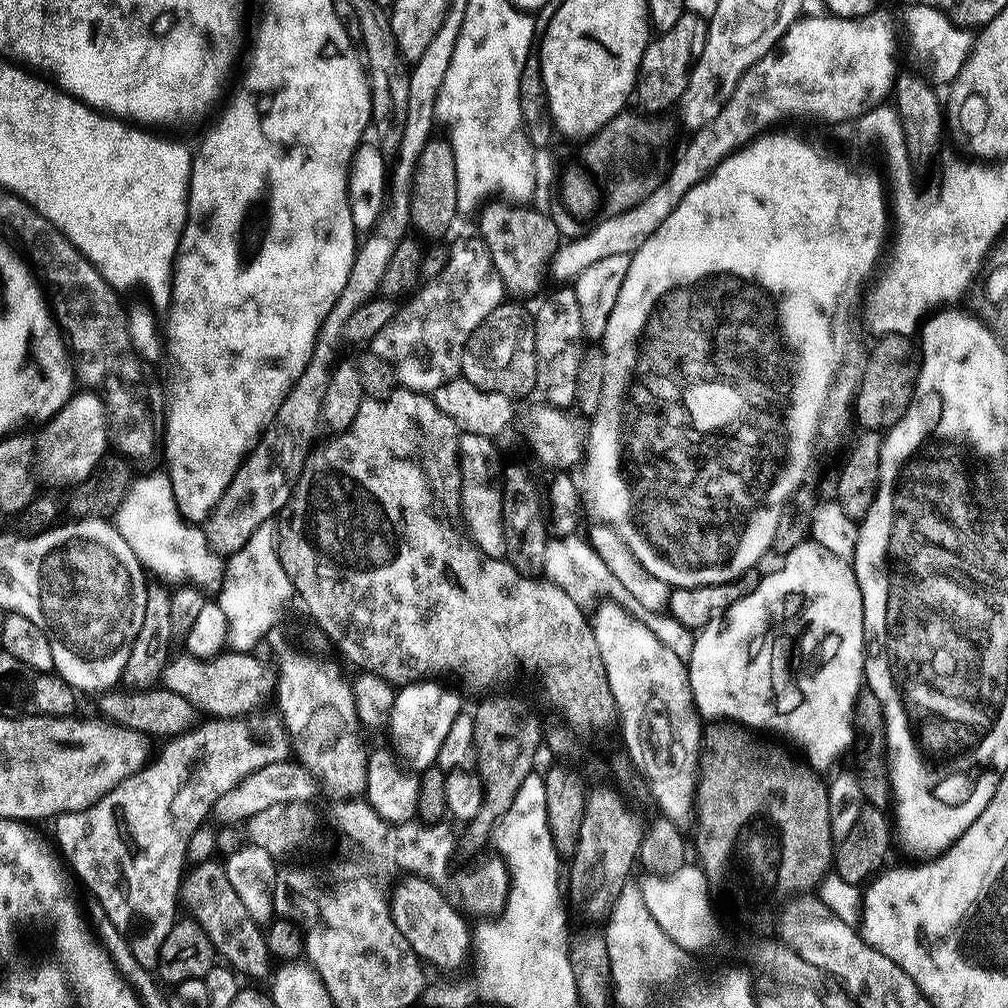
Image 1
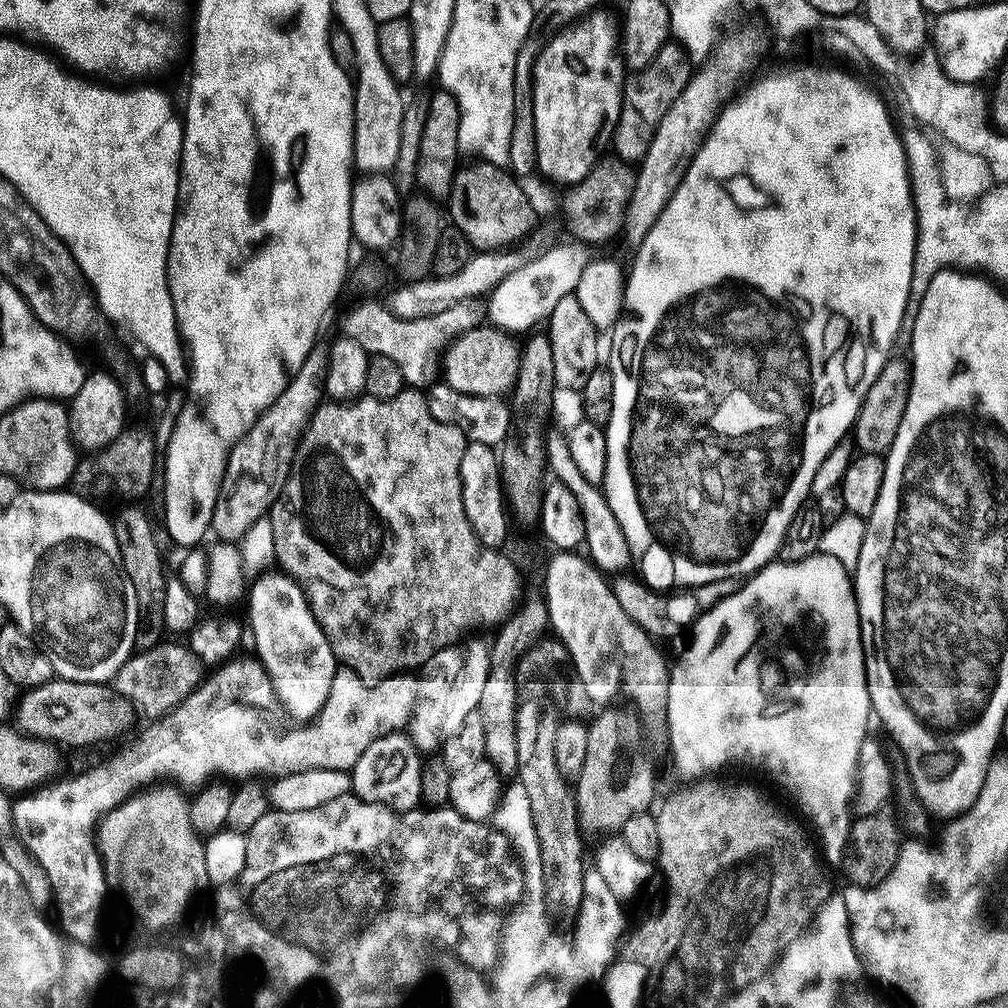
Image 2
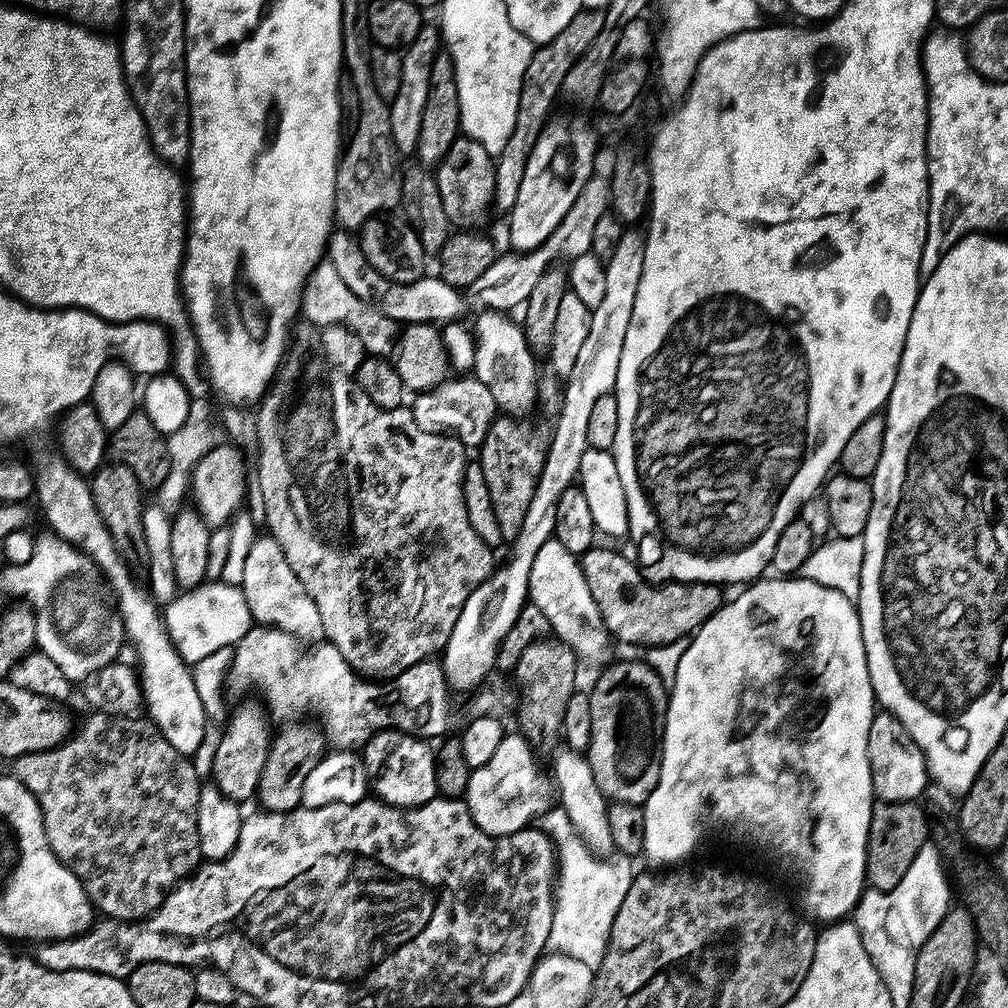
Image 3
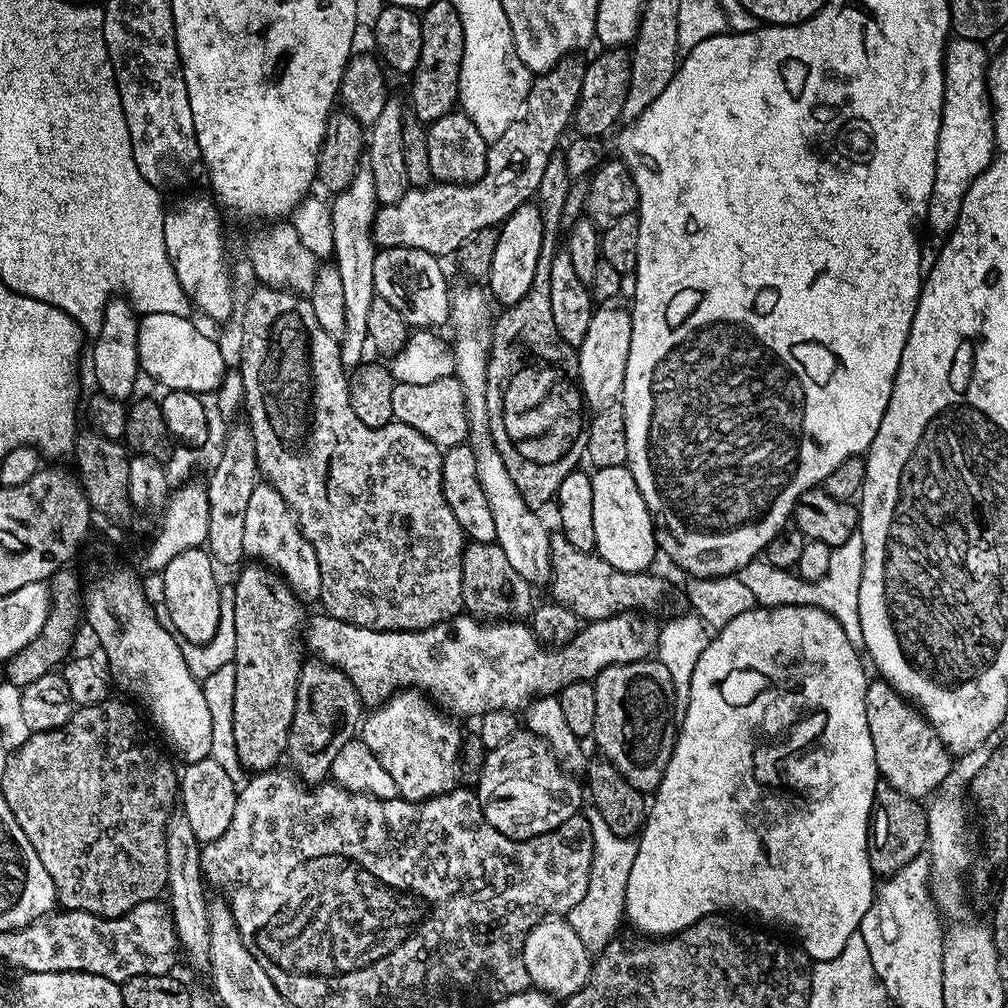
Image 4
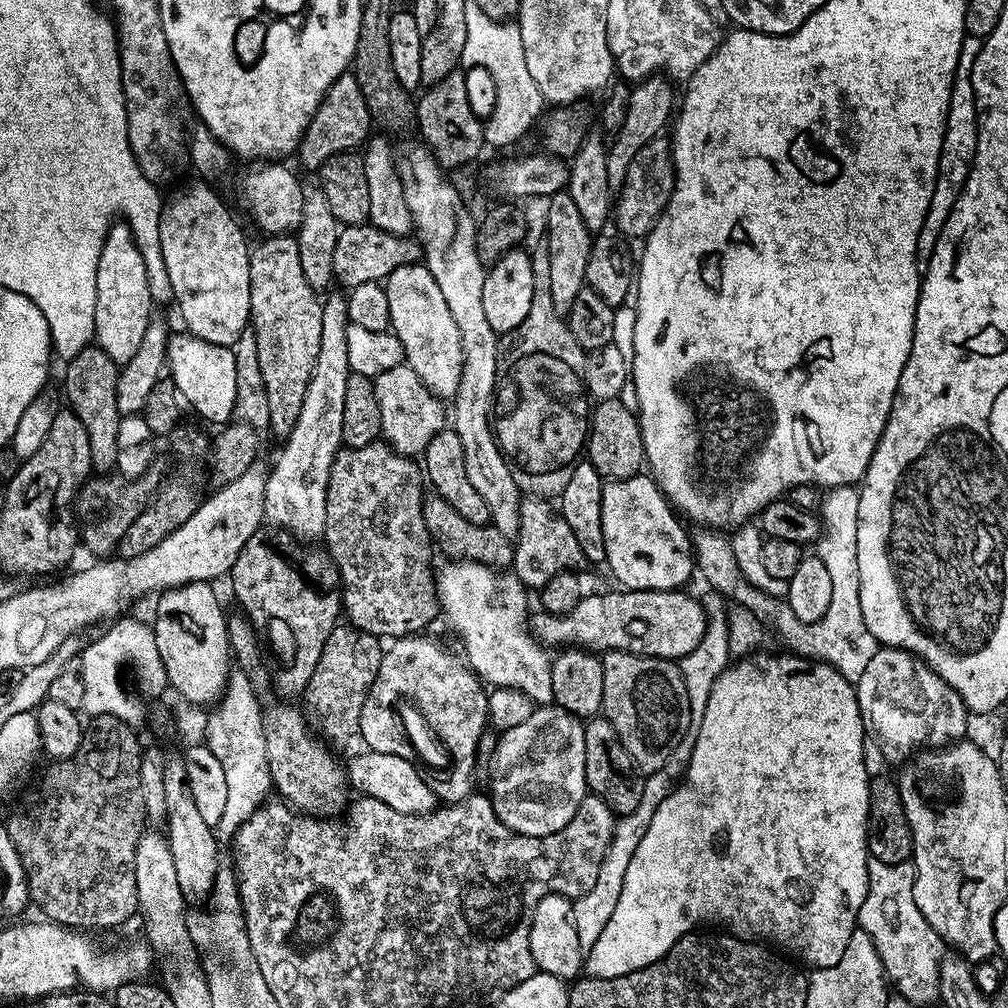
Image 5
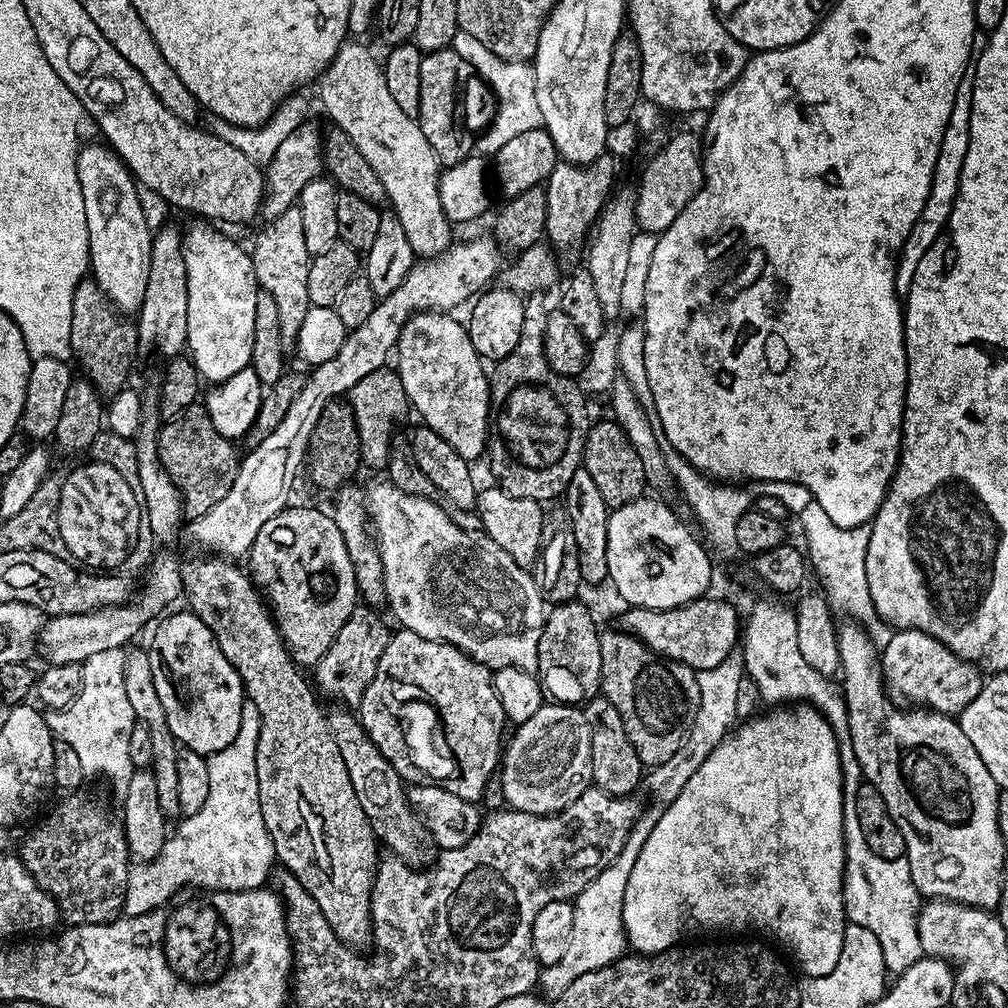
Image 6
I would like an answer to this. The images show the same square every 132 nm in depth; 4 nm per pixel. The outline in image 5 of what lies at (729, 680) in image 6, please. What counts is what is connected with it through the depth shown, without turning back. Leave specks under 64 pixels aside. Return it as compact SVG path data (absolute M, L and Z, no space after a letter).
M711 590L705 591L705 596L699 597L700 605L706 617L704 633L698 646L681 656L678 663L682 682L686 682L686 698L690 702L690 723L682 734L678 746L666 758L666 766L662 770L647 773L642 780L642 798L638 798L638 806L630 810L630 814L619 817L612 831L612 840L608 843L606 854L600 863L598 878L594 878L594 886L586 890L581 896L575 897L572 909L574 910L574 930L578 930L578 942L581 949L587 950L598 942L598 934L610 922L610 914L614 914L614 906L618 906L618 898L622 894L622 882L626 878L626 866L630 866L630 858L634 858L634 850L638 850L638 842L646 834L646 826L650 826L650 818L654 818L654 810L672 793L678 781L685 775L688 759L694 750L696 732L700 729L704 707L708 701L710 690L717 676L728 667L730 655L728 653L728 617L726 615L726 600L720 593Z

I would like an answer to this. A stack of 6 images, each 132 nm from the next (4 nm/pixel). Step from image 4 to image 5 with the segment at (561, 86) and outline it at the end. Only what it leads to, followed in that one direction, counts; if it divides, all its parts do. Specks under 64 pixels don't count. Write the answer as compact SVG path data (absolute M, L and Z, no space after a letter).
M370 222L341 227L338 242L334 246L333 277L344 286L362 286L362 282L384 282L395 268L403 264L415 264L421 259L422 245L419 239L395 236L376 228Z

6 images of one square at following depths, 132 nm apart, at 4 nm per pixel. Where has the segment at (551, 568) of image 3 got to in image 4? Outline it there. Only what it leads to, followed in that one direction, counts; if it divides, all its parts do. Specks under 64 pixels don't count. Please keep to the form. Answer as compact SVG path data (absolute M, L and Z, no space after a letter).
M468 286L451 293L450 324L456 327L456 342L451 345L453 358L456 360L455 378L464 387L464 401L468 411L468 438L474 450L474 458L478 466L478 482L482 482L482 490L486 500L490 502L490 510L494 510L494 526L496 527L495 543L500 545L502 554L506 554L515 570L526 578L533 586L549 583L552 580L552 536L548 528L539 520L540 516L523 501L519 492L517 477L512 477L508 464L502 453L496 449L492 438L494 428L488 422L486 410L487 372L490 365L492 346L493 313L488 313L489 297L480 286Z

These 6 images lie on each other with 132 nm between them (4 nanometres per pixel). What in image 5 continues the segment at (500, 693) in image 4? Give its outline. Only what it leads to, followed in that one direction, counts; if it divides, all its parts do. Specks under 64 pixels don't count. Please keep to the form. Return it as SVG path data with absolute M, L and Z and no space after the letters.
M684 590L619 591L596 592L593 596L584 594L564 616L554 616L543 610L533 611L530 616L531 631L545 646L579 646L593 654L633 652L673 662L694 650L694 646L702 640L706 617L695 595L687 596Z

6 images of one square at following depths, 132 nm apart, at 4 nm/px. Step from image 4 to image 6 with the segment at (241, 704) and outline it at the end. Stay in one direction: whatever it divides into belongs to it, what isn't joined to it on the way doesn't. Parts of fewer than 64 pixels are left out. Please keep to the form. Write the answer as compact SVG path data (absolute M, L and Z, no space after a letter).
M284 508L274 514L274 518L270 518L262 530L258 530L258 538L254 538L252 549L246 553L247 560L252 582L262 593L272 619L276 621L276 629L292 655L292 661L299 664L301 669L311 669L322 654L330 650L330 642L338 638L338 630L346 626L352 612L358 607L354 562L350 562L350 550L346 550L346 542L342 538L342 530L338 530L335 515L328 513L327 516L320 508Z

